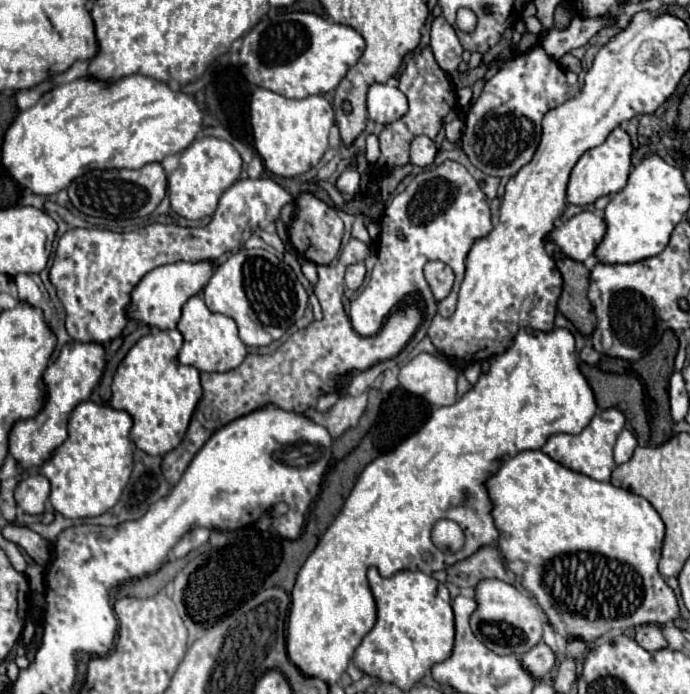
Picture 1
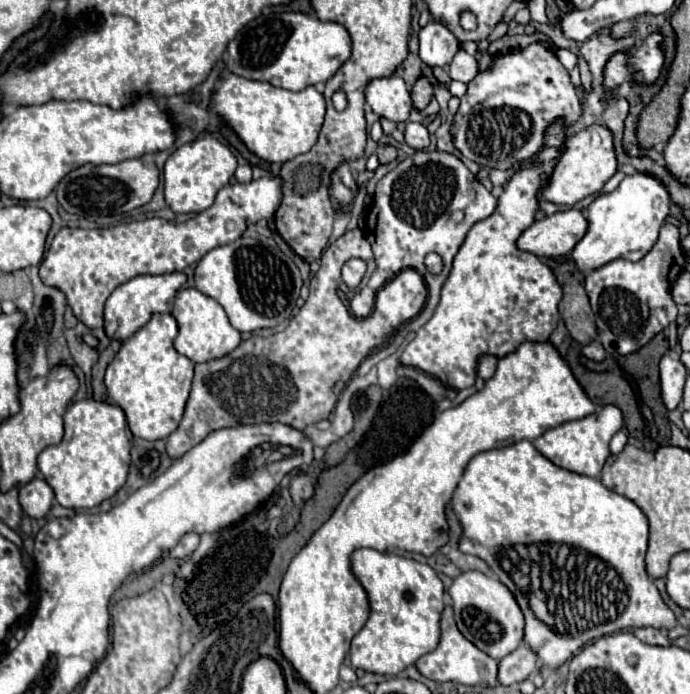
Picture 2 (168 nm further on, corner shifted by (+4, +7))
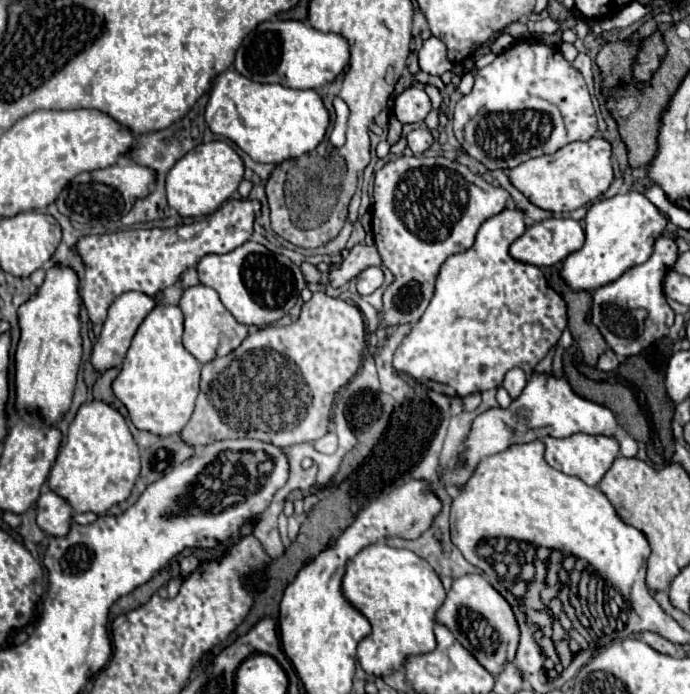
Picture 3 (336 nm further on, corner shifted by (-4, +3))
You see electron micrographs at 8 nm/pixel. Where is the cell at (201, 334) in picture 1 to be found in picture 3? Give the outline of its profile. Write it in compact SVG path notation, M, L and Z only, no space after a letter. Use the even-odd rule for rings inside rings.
M194 285L188 287L182 293L182 299L178 307L184 313L184 335L182 343L184 347L200 361L200 363L210 363L212 359L224 357L230 351L234 351L248 335L248 327L238 323L232 313L222 305L218 293L212 287L206 285Z

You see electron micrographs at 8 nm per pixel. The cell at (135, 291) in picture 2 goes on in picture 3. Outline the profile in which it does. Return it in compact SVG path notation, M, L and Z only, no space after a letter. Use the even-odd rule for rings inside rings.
M124 293L120 295L108 309L108 319L104 321L104 329L96 341L96 347L92 349L92 367L96 373L104 373L112 367L120 367L124 357L126 357L126 351L130 347L130 341L138 329L138 325L144 321L144 317L152 311L152 307L156 305L156 299L150 297L150 295L144 295L144 293Z

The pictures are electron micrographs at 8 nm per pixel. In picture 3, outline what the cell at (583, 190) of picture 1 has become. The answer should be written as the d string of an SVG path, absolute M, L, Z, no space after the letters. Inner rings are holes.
M592 137L588 141L568 143L554 155L542 155L524 161L522 165L508 169L508 179L536 207L552 213L566 213L598 199L610 187L610 183L614 181L610 155L612 155L610 143L602 137Z

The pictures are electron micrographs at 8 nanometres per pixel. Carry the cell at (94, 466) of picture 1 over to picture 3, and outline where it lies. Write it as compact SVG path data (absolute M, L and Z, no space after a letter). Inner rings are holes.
M92 401L84 403L70 423L66 443L50 471L48 485L54 493L64 497L76 513L92 511L102 515L112 505L130 497L138 473L140 453L126 419L104 401Z

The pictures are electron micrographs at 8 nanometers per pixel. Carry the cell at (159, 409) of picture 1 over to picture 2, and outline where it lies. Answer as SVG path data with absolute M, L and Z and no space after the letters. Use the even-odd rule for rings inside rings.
M170 313L152 315L142 329L122 343L106 369L108 397L124 409L130 431L148 441L166 439L180 425L188 401L194 363L174 349L176 333L178 325Z

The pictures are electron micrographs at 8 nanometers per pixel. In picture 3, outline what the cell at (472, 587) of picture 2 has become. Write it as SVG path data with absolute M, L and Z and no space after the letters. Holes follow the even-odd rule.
M464 575L454 579L452 589L446 593L446 601L436 613L436 621L446 625L456 641L492 675L498 675L502 667L514 661L520 629L514 619L514 613L506 599L482 577L482 575Z

